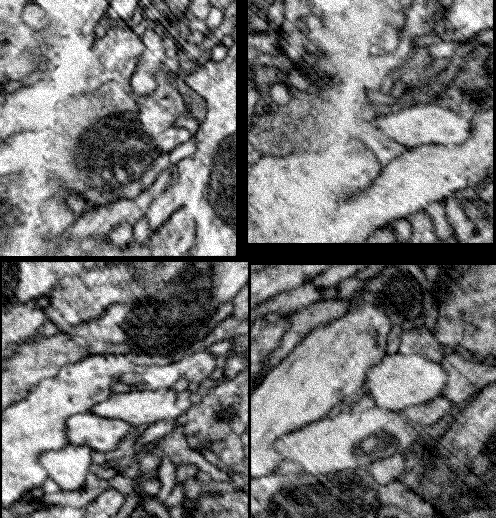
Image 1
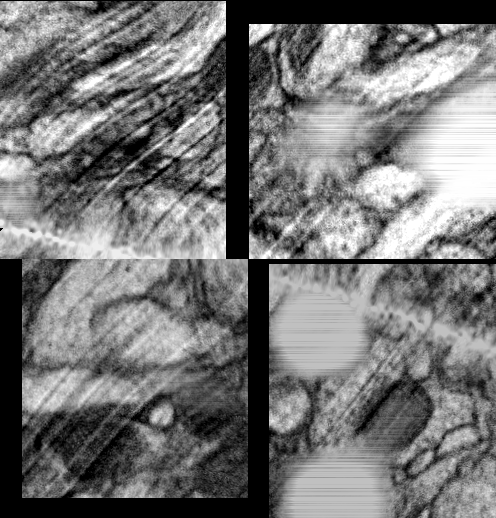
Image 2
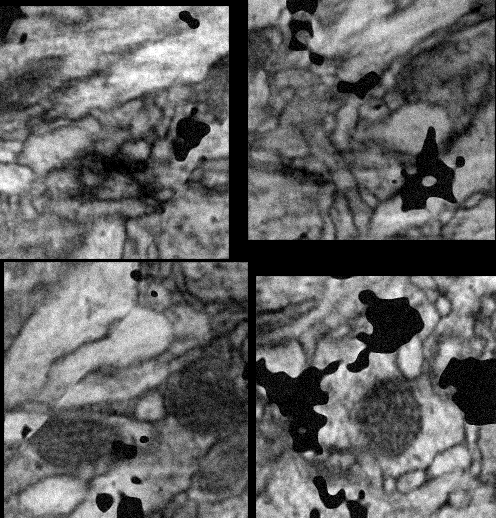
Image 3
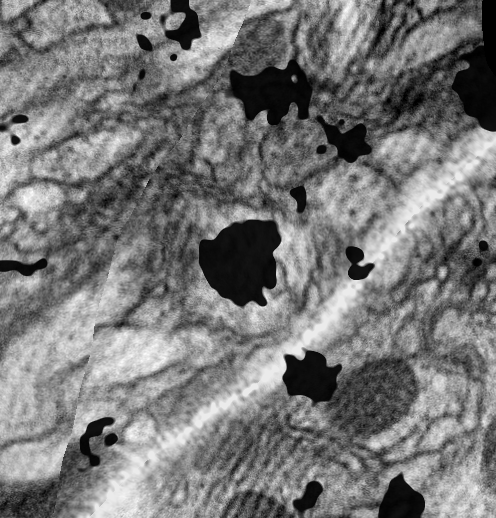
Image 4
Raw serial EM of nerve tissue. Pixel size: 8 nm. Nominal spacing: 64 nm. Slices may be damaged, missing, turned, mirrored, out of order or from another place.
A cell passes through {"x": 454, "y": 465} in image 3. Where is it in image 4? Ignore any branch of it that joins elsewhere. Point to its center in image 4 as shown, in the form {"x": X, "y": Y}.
{"x": 436, "y": 437}

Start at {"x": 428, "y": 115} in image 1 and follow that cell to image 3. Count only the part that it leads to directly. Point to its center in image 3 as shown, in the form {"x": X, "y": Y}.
{"x": 415, "y": 130}

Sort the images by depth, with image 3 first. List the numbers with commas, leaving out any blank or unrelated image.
3, 2, 4, 1

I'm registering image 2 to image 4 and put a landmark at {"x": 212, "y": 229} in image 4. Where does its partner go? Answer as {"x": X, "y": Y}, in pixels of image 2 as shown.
{"x": 168, "y": 217}

